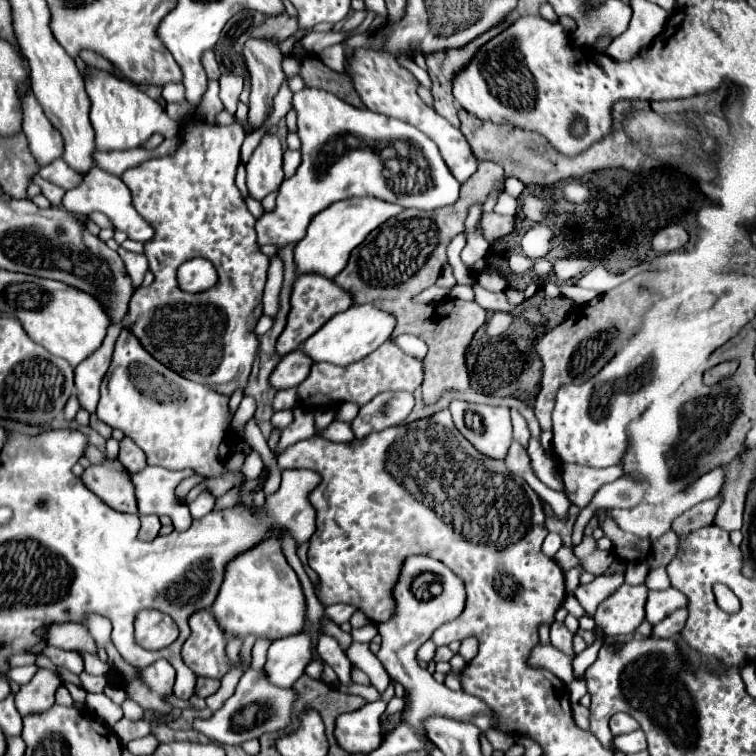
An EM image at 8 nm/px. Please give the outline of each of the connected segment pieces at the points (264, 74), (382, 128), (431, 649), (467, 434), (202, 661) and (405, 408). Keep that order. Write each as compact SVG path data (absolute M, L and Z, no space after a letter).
M249 39L243 49L245 63L251 75L251 97L247 123L255 131L263 127L273 111L273 97L285 81L281 71L281 51L267 39Z
M301 89L299 93L293 95L291 105L297 113L303 159L301 165L297 167L297 173L281 183L275 211L265 213L257 221L255 231L259 245L269 243L281 249L285 245L301 241L313 215L327 209L335 201L343 201L349 197L371 195L389 203L399 203L403 207L415 207L415 209L437 209L451 205L459 199L461 183L451 175L451 171L447 169L445 161L441 159L437 147L431 143L429 137L421 137L417 145L423 151L425 161L429 163L431 187L427 187L423 193L397 195L387 185L387 179L383 175L385 163L379 157L375 145L369 143L387 143L393 139L401 139L401 131L417 131L415 127L399 119L373 113L369 109L351 107L349 103L341 101L339 97L323 89Z
M429 639L429 641L425 641L421 647L419 647L419 651L417 651L417 659L421 664L427 664L431 659L433 659L433 655L435 655L435 651L437 651L437 645Z
M453 399L449 405L455 427L483 455L503 459L511 445L511 417L507 407L467 403Z
M209 609L195 611L189 619L189 627L191 635L185 641L185 663L195 675L223 679L233 667L243 665L243 661L237 661L235 665L229 661L225 653L227 635Z
M387 391L387 393L379 393L373 401L365 403L359 409L359 415L353 419L351 425L353 425L355 437L363 439L363 437L367 437L373 431L383 431L383 429L387 429L391 425L401 425L407 419L407 415L411 413L413 407L415 407L415 397L409 391Z

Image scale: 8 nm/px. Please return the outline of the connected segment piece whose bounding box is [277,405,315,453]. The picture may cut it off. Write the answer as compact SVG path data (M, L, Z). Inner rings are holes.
M297 405L293 409L293 423L289 427L283 429L281 433L281 439L279 439L279 445L277 445L277 453L281 453L285 447L297 443L297 441L303 441L311 435L315 435L315 421L313 421L313 411L303 407L303 405Z

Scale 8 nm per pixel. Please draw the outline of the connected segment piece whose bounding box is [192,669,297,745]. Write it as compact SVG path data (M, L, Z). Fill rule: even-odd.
M247 669L243 673L235 695L219 709L213 713L211 719L195 719L193 729L205 733L209 739L215 739L217 743L227 743L227 745L241 745L243 741L249 739L259 739L263 733L277 733L289 729L293 723L295 711L293 703L297 699L297 691L293 689L283 689L275 687L267 675L263 675L263 669Z

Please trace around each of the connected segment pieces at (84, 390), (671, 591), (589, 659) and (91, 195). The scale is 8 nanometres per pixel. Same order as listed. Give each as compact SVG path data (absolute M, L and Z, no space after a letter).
M111 325L103 345L93 353L91 359L85 359L75 369L75 395L79 399L79 407L89 411L90 414L96 411L100 398L100 384L111 365L113 347L115 347L115 339L119 337L119 333L121 329L113 329Z
M675 587L665 589L665 593L659 591L649 591L647 599L647 621L651 625L657 625L663 621L667 615L671 615L677 609L687 607L687 597L681 591L675 591Z
M599 635L591 647L587 647L581 655L577 655L577 657L573 659L573 677L575 677L575 679L583 679L585 669L597 659L597 653L599 653L601 645L603 645L603 637Z
M93 167L87 177L83 179L81 185L77 185L75 189L69 189L63 197L63 203L61 203L67 211L75 213L75 215L89 215L93 211L99 211L103 215L107 215L113 223L113 227L117 231L125 231L129 235L129 239L133 241L141 241L141 243L147 243L153 239L153 227L135 211L133 203L131 203L131 195L129 195L129 189L127 185L121 181L121 177L115 177L99 167Z

